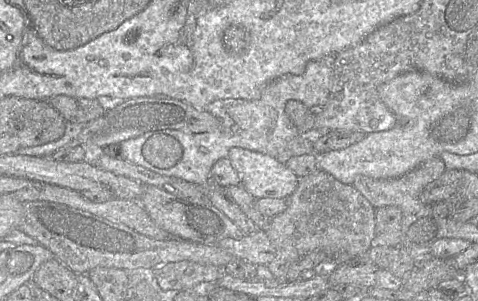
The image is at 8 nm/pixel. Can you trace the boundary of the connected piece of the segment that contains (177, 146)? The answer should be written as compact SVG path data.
M332 59L309 61L303 74L284 75L272 80L265 86L258 99L236 99L236 101L231 101L231 104L226 108L228 115L225 114L225 110L219 113L219 119L222 123L219 130L205 133L192 133L181 130L151 131L121 142L121 159L159 175L175 177L204 186L209 179L212 166L219 159L227 158L229 150L233 147L240 147L271 156L283 164L293 156L312 154L314 153L313 137L299 133L285 114L284 107L289 100L301 101L313 111L324 107L330 94Z

